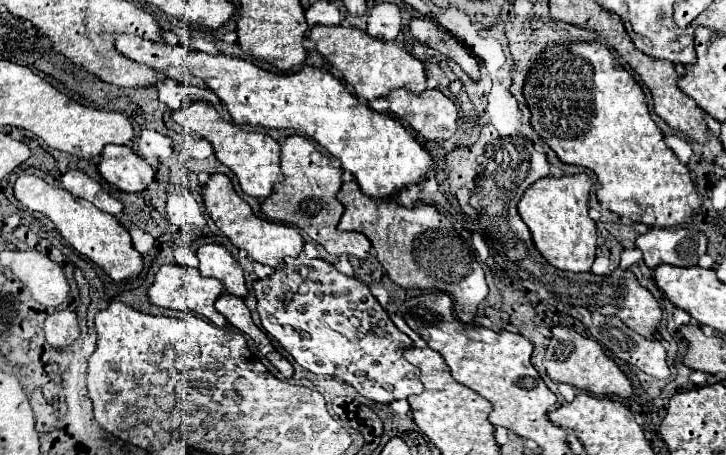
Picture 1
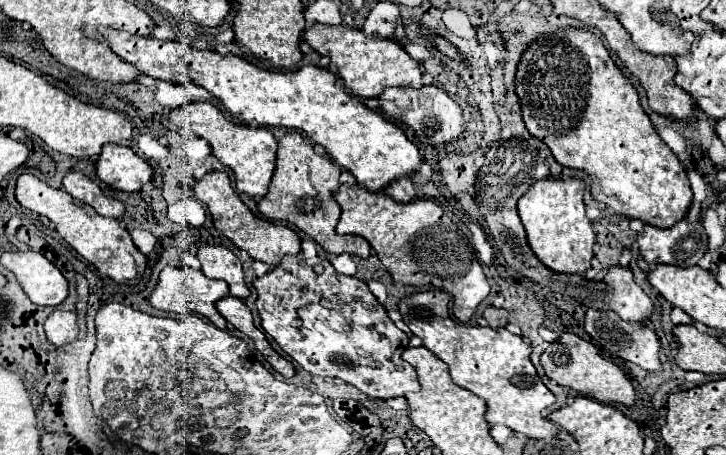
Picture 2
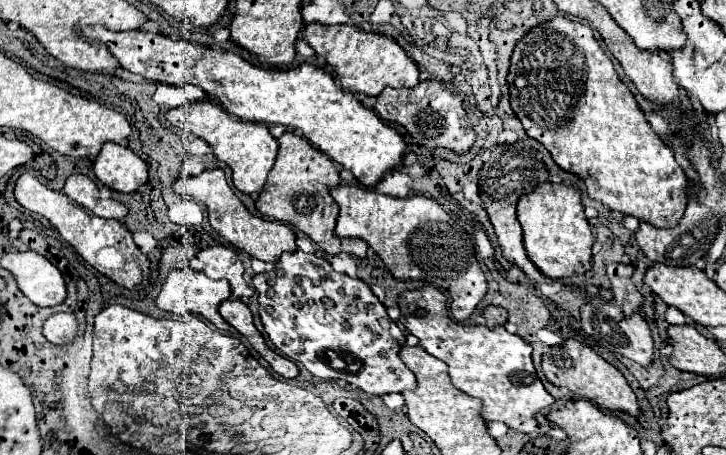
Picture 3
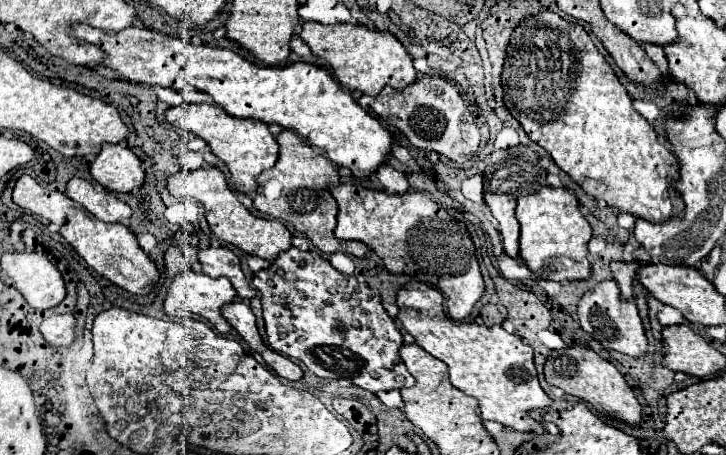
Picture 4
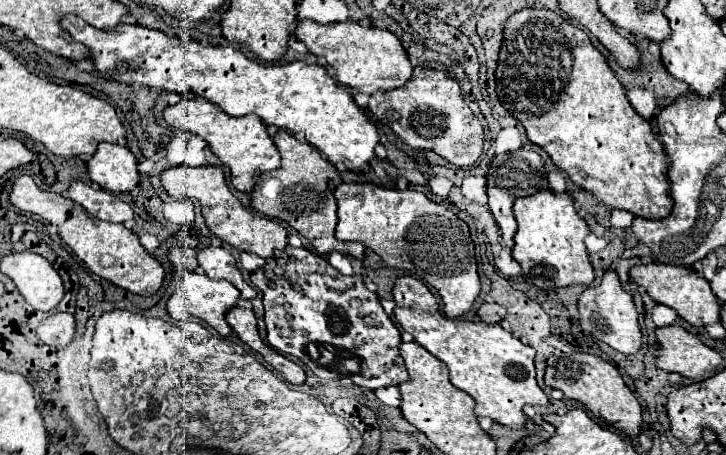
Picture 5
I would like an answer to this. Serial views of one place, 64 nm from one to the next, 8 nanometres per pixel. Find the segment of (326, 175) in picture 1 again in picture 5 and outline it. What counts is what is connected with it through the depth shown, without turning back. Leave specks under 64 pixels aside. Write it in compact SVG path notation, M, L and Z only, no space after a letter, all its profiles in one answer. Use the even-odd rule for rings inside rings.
M280 130L274 136L274 144L282 156L282 164L276 170L264 172L252 192L252 208L268 218L282 220L290 224L294 230L298 230L304 238L310 240L310 244L316 248L318 254L330 254L330 252L342 252L346 256L362 258L364 256L364 244L360 242L340 242L334 236L336 228L336 198L328 188L330 172L334 170L332 164L308 142L296 140L286 130Z

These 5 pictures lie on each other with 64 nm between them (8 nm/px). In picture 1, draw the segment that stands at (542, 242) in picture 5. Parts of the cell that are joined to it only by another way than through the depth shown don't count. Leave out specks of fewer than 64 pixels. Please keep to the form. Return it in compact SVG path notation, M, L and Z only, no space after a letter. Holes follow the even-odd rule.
M588 174L574 176L546 176L530 184L518 202L518 212L532 232L532 240L540 254L556 268L570 272L590 270L596 258L596 224L588 216L592 180Z

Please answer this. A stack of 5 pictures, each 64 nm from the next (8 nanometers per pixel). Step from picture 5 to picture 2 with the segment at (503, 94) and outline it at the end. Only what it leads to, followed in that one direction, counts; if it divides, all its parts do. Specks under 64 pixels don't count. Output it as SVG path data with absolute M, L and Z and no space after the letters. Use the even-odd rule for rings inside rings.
M558 30L554 32L556 36L544 36L540 38L538 42L530 44L530 48L526 50L526 54L522 56L520 64L518 64L518 74L516 74L516 94L522 102L522 114L524 114L524 122L526 122L526 128L530 130L532 136L540 138L554 154L554 158L562 164L562 166L568 166L568 168L578 168L578 170L586 170L590 176L592 176L592 196L596 202L604 202L608 208L612 208L614 212L626 216L626 218L638 218L642 220L644 224L650 224L650 226L658 226L658 228L670 228L674 226L676 222L680 222L688 210L690 210L690 204L692 204L692 190L690 190L690 182L688 182L688 176L686 176L686 168L678 162L676 154L662 142L662 138L658 136L654 124L650 122L648 114L644 112L644 108L640 106L640 96L638 96L638 90L634 88L634 84L624 76L624 72L614 64L614 60L610 58L610 52L606 50L606 46L602 44L602 40L588 32L588 30Z

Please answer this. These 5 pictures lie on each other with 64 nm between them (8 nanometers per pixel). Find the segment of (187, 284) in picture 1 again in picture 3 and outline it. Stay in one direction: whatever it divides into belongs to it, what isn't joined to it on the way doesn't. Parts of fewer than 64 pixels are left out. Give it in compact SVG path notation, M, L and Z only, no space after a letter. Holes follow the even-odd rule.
M174 268L168 272L164 286L162 286L160 294L156 296L154 304L160 310L172 312L172 314L198 314L198 316L210 320L218 330L226 332L230 328L230 324L220 316L218 306L220 306L220 302L224 302L230 296L232 296L232 292L230 292L230 284L226 280L212 280L204 272L196 272L192 268L186 268L186 270Z

